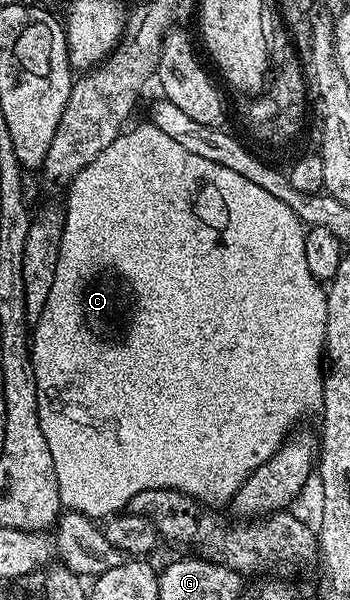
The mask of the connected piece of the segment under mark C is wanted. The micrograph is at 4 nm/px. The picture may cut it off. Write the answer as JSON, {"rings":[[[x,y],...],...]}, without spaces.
{"rings":[[[150,121],[138,124],[133,131],[128,130],[121,130],[120,136],[114,141],[110,141],[110,145],[106,145],[106,149],[102,149],[102,153],[98,153],[95,161],[86,165],[72,178],[71,183],[67,184],[68,207],[66,206],[62,245],[58,253],[54,285],[50,288],[46,309],[42,309],[42,317],[34,324],[34,330],[30,335],[32,368],[38,389],[38,425],[42,425],[42,434],[46,437],[46,449],[50,449],[50,458],[54,461],[54,477],[58,477],[58,497],[61,508],[77,511],[97,521],[107,520],[109,517],[123,512],[128,506],[130,497],[134,497],[134,493],[142,493],[146,489],[181,491],[183,495],[189,495],[191,499],[195,499],[201,505],[212,505],[208,503],[227,504],[233,493],[244,484],[246,477],[250,477],[250,473],[254,473],[254,469],[258,469],[258,465],[268,461],[272,454],[286,442],[290,432],[297,426],[295,423],[303,415],[310,414],[315,407],[317,410],[324,401],[325,372],[322,370],[322,360],[325,358],[324,338],[326,337],[328,292],[322,286],[321,280],[314,278],[306,266],[306,241],[304,240],[306,228],[294,213],[294,209],[290,209],[290,205],[278,201],[278,197],[266,193],[266,189],[254,185],[254,181],[246,181],[246,177],[242,177],[242,173],[234,173],[234,169],[226,169],[226,165],[218,165],[218,161],[206,161],[206,157],[197,157],[195,153],[190,153],[190,149],[178,145],[178,141],[173,141],[167,133],[162,133],[162,129],[158,129]]]}

